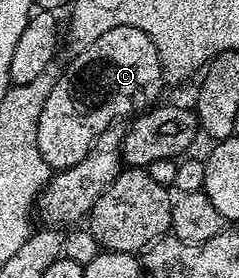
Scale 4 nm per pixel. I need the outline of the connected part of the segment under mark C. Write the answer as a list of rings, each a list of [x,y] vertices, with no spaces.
[[[109,29],[109,33],[101,33],[101,37],[93,41],[93,45],[82,48],[76,55],[79,56],[71,64],[63,67],[63,76],[57,81],[57,85],[53,85],[53,93],[49,93],[37,125],[37,149],[41,149],[41,157],[56,172],[81,162],[91,152],[91,146],[102,131],[116,121],[123,121],[119,119],[126,120],[136,113],[148,110],[165,88],[163,63],[153,41],[148,35],[141,33],[141,29]]]

